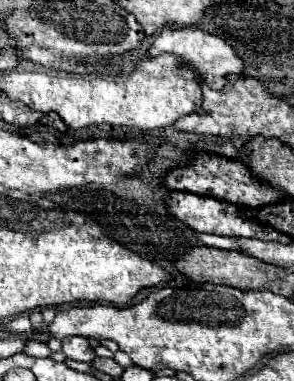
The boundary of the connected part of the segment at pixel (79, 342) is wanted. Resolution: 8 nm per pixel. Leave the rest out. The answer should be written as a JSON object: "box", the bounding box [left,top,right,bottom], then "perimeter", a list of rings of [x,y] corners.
{"box":[62,337,96,363],"perimeter":[[[68,337],[68,339],[64,339],[62,341],[62,353],[68,359],[86,361],[86,363],[90,363],[96,357],[94,349],[90,347],[90,343],[84,337]]]}

